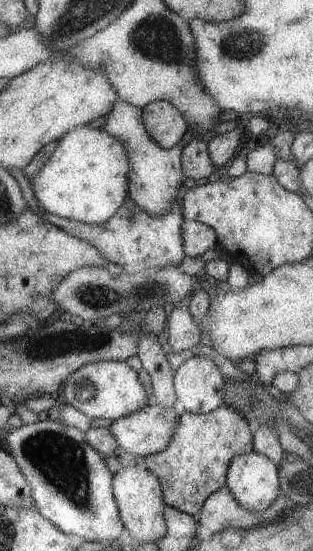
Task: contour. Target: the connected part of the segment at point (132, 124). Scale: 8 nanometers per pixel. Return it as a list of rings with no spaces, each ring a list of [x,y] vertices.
[[[118,99],[113,102],[111,110],[103,116],[104,123],[99,127],[101,132],[105,132],[107,136],[115,138],[128,158],[128,199],[137,204],[141,210],[145,210],[151,216],[161,216],[165,212],[169,212],[171,202],[177,196],[177,190],[181,186],[183,174],[181,174],[181,164],[179,164],[179,156],[186,143],[192,139],[192,135],[185,134],[185,138],[181,138],[181,142],[173,148],[163,150],[149,138],[143,122],[143,111],[140,108],[131,106],[129,103]]]

